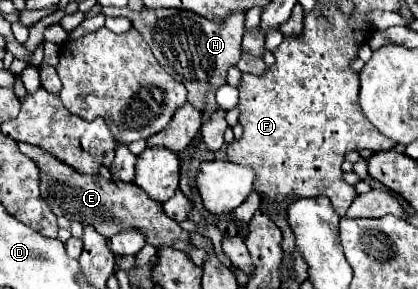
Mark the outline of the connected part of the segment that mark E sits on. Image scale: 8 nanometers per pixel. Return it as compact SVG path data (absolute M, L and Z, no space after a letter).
M19 142L19 150L39 166L41 196L47 200L49 208L57 216L77 220L79 224L93 224L93 228L97 228L97 232L101 232L105 238L111 238L127 228L137 228L153 246L171 246L181 252L189 252L189 248L193 246L189 240L189 232L185 232L173 218L169 218L163 212L161 204L151 200L139 186L107 180L103 176L79 174L75 168L69 168L65 162L57 160L39 146Z

